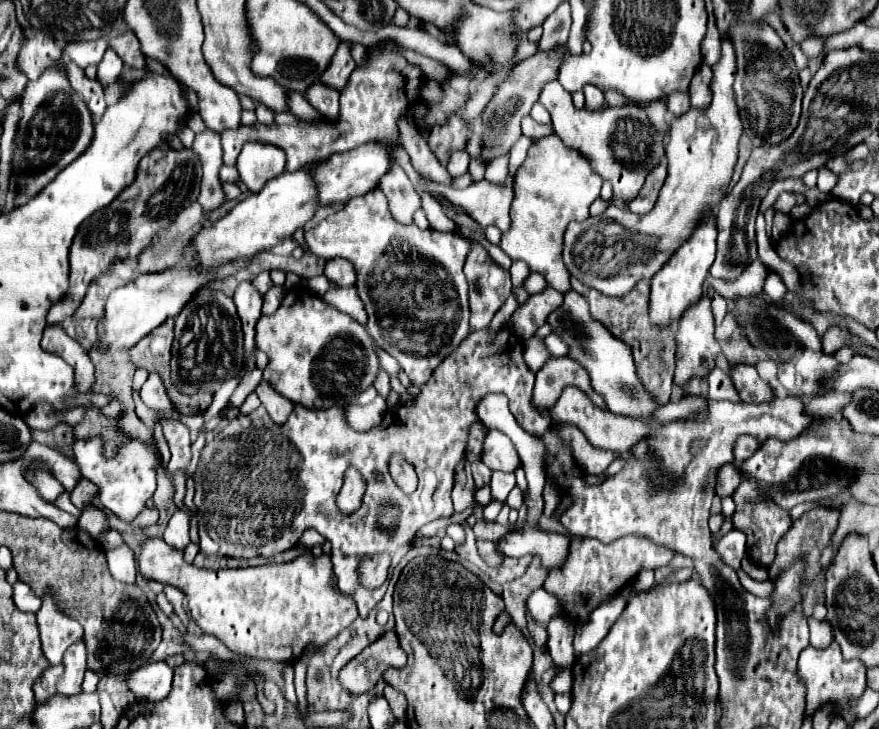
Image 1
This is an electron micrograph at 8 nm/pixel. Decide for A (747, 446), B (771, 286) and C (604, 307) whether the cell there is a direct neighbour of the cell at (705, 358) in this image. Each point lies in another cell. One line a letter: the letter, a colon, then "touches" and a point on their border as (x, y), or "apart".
A: apart
B: apart
C: touches (675, 356)

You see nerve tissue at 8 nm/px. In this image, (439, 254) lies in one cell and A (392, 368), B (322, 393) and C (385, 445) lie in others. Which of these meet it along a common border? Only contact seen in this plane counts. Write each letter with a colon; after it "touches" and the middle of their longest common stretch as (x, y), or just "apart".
A: touches (390, 356)
B: touches (370, 336)
C: touches (443, 360)

